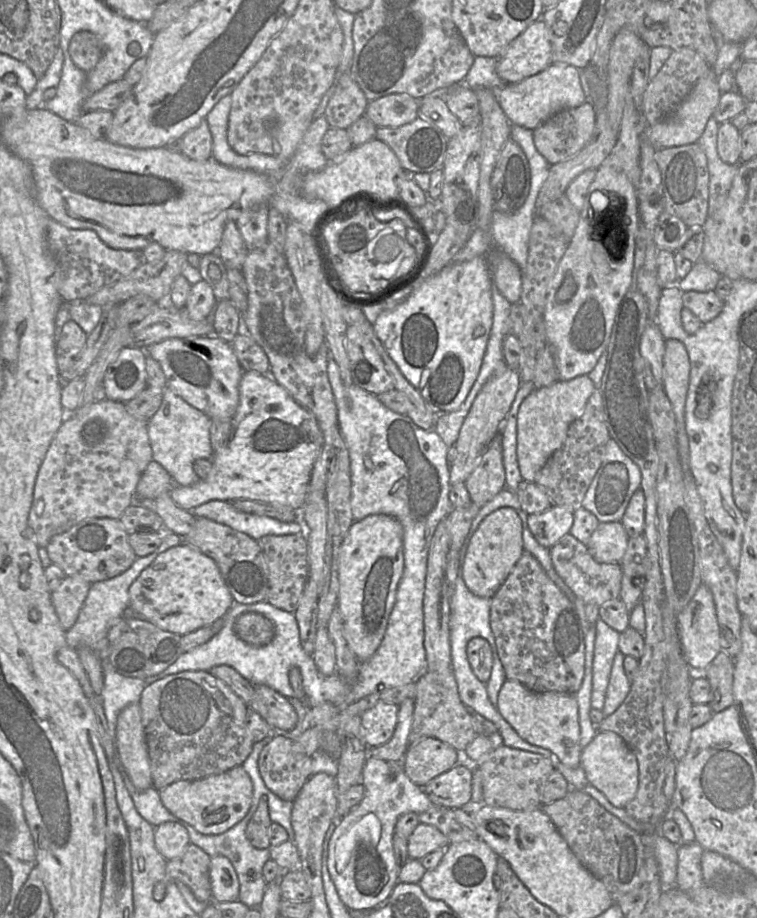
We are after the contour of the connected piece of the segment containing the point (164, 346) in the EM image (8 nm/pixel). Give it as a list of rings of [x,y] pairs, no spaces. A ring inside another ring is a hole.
[[[172,337],[146,350],[161,365],[167,386],[186,402],[211,419],[233,419],[239,405],[239,384],[244,371],[232,344],[220,337]]]

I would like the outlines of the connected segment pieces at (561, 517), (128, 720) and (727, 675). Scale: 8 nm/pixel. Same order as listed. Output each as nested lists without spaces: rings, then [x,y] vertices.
[[[551,506],[541,513],[528,515],[528,528],[541,546],[551,548],[569,533],[574,511],[568,507]]]
[[[139,702],[126,706],[118,715],[116,747],[124,770],[138,790],[153,785],[148,748]]]
[[[720,651],[704,671],[710,683],[709,707],[714,713],[734,704],[733,696],[734,659]]]

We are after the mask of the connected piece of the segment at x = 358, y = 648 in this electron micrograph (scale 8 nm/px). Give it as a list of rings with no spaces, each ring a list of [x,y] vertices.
[[[372,514],[352,523],[339,549],[337,607],[342,617],[344,638],[359,664],[375,653],[383,639],[403,570],[403,528],[397,519],[386,514]]]

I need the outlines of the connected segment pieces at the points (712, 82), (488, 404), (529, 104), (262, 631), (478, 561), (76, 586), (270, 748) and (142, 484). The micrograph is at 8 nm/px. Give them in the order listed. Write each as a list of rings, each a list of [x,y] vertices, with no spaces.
[[[711,67],[711,70],[697,81],[689,95],[670,116],[656,125],[646,125],[646,138],[655,150],[697,143],[707,121],[714,113],[721,95],[718,74]]]
[[[507,367],[494,374],[482,386],[463,421],[458,438],[454,443],[457,453],[453,464],[450,466],[450,485],[466,481],[488,444],[494,436],[500,433],[521,383],[519,371]]]
[[[552,63],[545,70],[521,82],[504,85],[496,92],[500,107],[512,125],[535,130],[557,112],[576,108],[585,101],[580,70],[565,63]]]
[[[254,612],[240,615],[235,621],[234,631],[241,640],[253,646],[267,645],[275,636],[273,622]]]
[[[501,507],[488,514],[474,532],[463,562],[462,577],[476,596],[491,599],[504,583],[523,552],[522,521],[516,510]]]
[[[65,576],[51,593],[52,602],[64,631],[76,622],[91,584],[80,577]]]
[[[276,734],[258,757],[258,770],[265,786],[286,801],[294,801],[312,775],[312,758],[295,752],[292,738]]]
[[[152,460],[138,481],[135,497],[154,500],[165,492],[171,492],[175,486],[167,470],[160,463]]]

